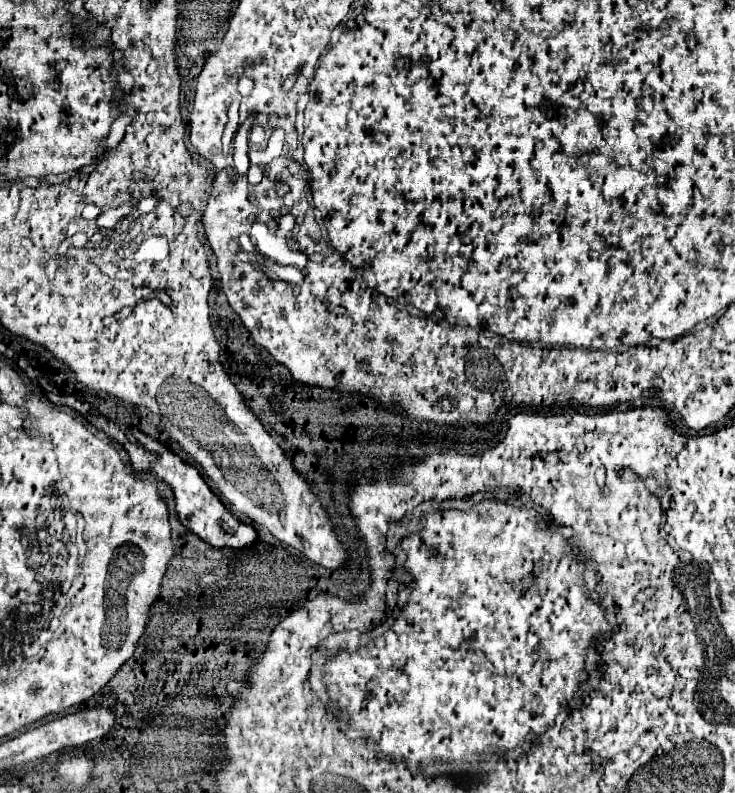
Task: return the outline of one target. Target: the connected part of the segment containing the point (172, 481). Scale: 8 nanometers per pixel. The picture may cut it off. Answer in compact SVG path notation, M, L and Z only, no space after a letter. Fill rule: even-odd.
M106 420L104 432L112 440L116 440L118 444L124 446L124 450L130 456L130 464L132 464L132 468L136 472L150 472L150 474L154 474L156 480L162 480L172 488L180 524L186 526L188 530L192 530L204 542L208 542L208 544L212 544L216 548L224 548L224 546L228 546L228 548L244 548L244 546L250 546L256 540L256 530L252 526L246 526L240 520L236 520L224 508L224 504L208 488L208 484L202 480L202 476L198 474L198 470L194 466L190 466L182 458L170 454L162 444L158 444L156 440L152 440L150 436L146 436L142 432L134 432L130 428L122 430L122 428L114 426L114 424L110 424L108 420Z

